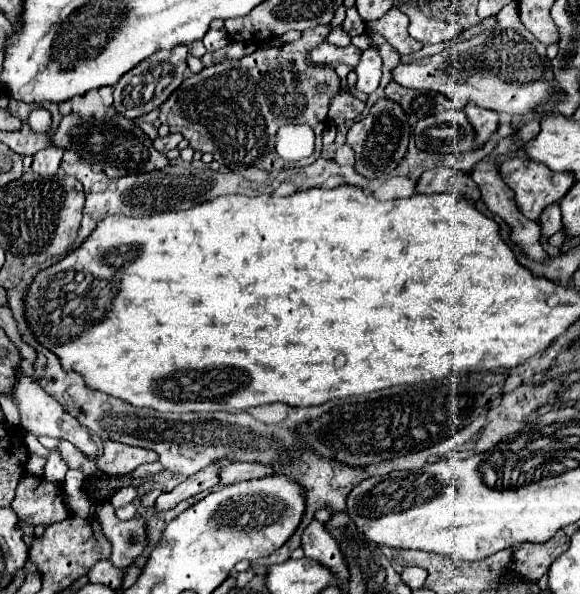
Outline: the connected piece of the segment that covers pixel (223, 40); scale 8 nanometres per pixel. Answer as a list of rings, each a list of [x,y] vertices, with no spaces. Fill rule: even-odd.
[[[210,29],[210,31],[206,33],[206,37],[202,39],[202,43],[204,43],[206,51],[216,51],[216,49],[220,49],[220,47],[226,47],[226,45],[230,43],[230,37],[228,37],[228,33],[222,31],[222,29]]]

